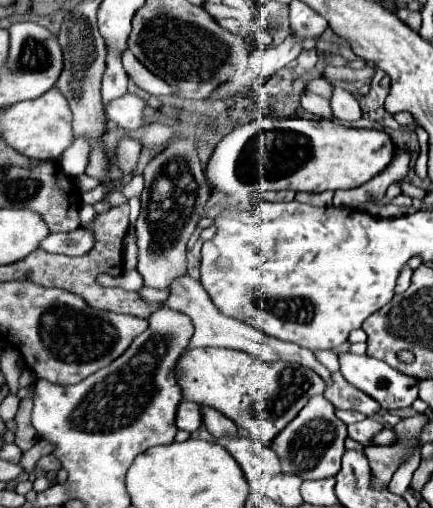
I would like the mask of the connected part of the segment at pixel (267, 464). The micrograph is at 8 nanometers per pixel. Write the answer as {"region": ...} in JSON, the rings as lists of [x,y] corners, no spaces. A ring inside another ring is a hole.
{"region":[[[223,437],[217,443],[221,443],[233,455],[233,459],[239,463],[239,467],[243,469],[243,473],[249,481],[251,491],[263,489],[267,479],[271,479],[271,475],[277,475],[281,471],[275,451],[271,451],[271,447],[265,447],[253,439],[245,439],[245,437],[233,437],[233,439],[227,437],[225,439]]]}

